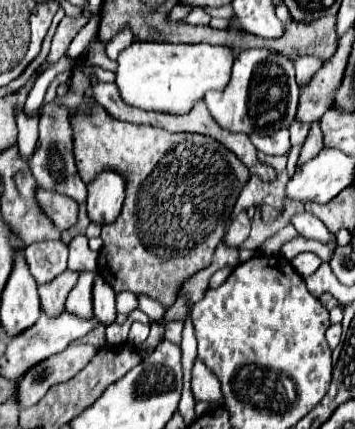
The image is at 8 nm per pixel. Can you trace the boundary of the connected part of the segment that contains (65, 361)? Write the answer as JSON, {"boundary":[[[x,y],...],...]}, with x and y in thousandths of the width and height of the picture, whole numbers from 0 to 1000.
{"boundary":[[[231,800],[225,804],[197,804],[175,823],[158,823],[152,832],[135,832],[124,841],[101,846],[45,888],[45,897],[51,897],[51,907],[45,907],[51,944],[62,953],[101,944],[146,897],[208,879],[208,869],[237,860],[237,851],[254,846],[254,837],[282,814],[304,814],[304,809],[310,804],[293,804],[293,809],[231,804]]]}

